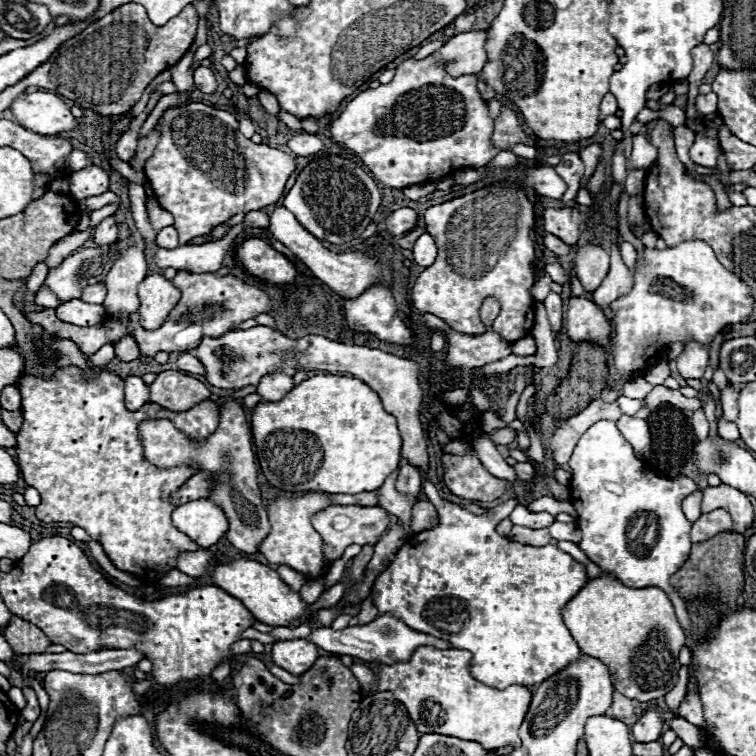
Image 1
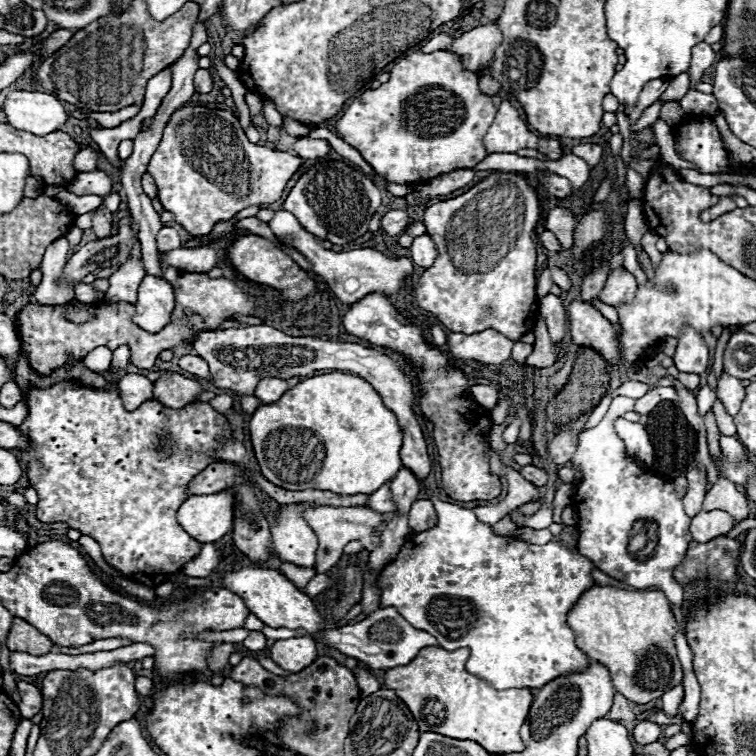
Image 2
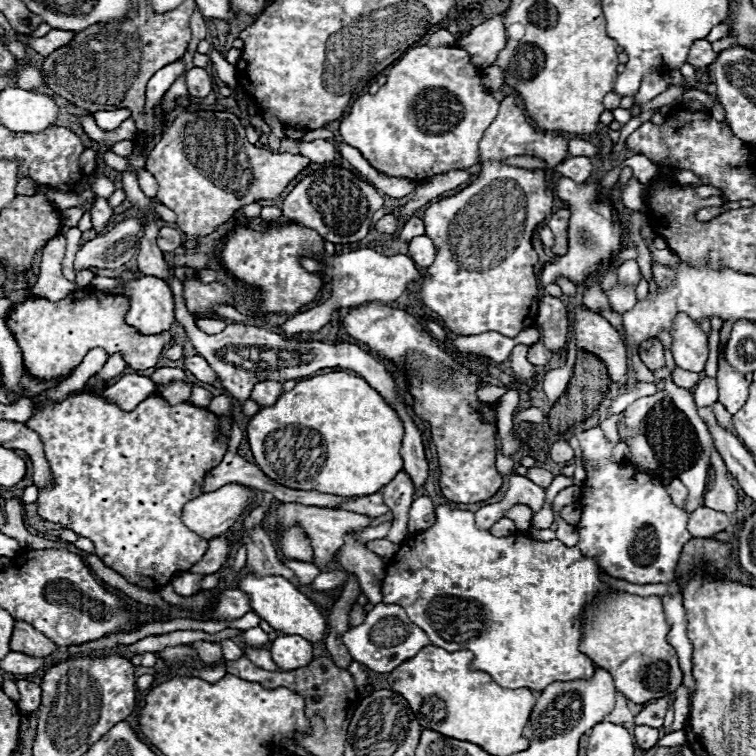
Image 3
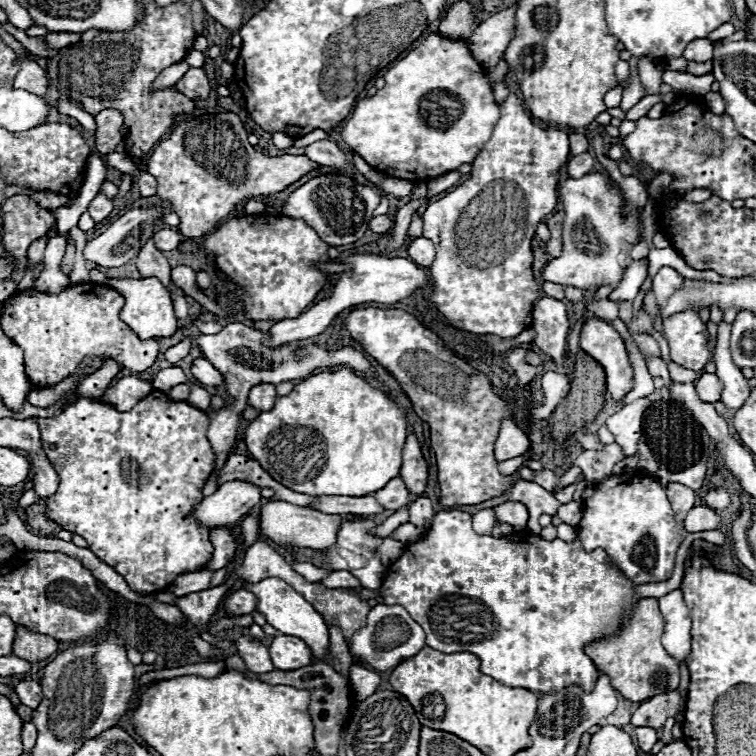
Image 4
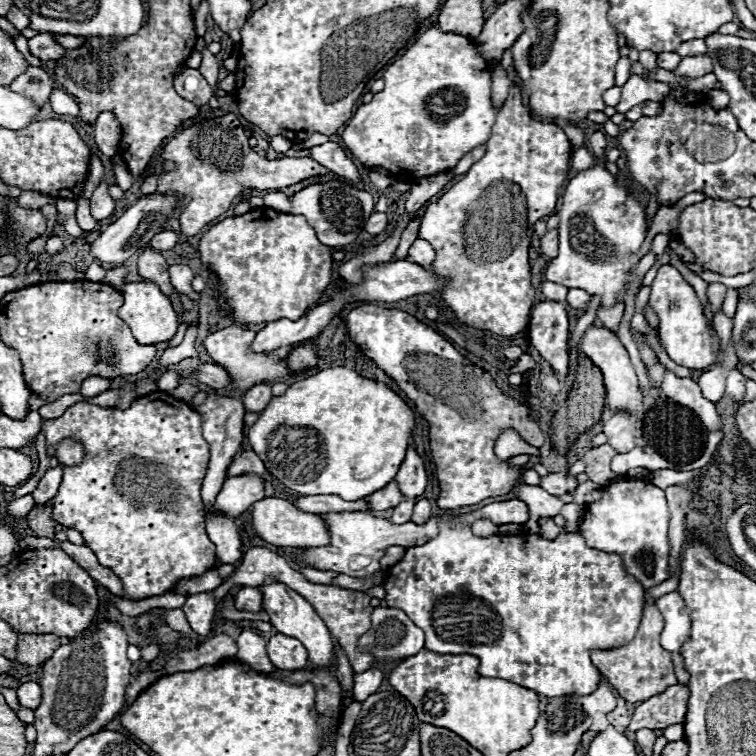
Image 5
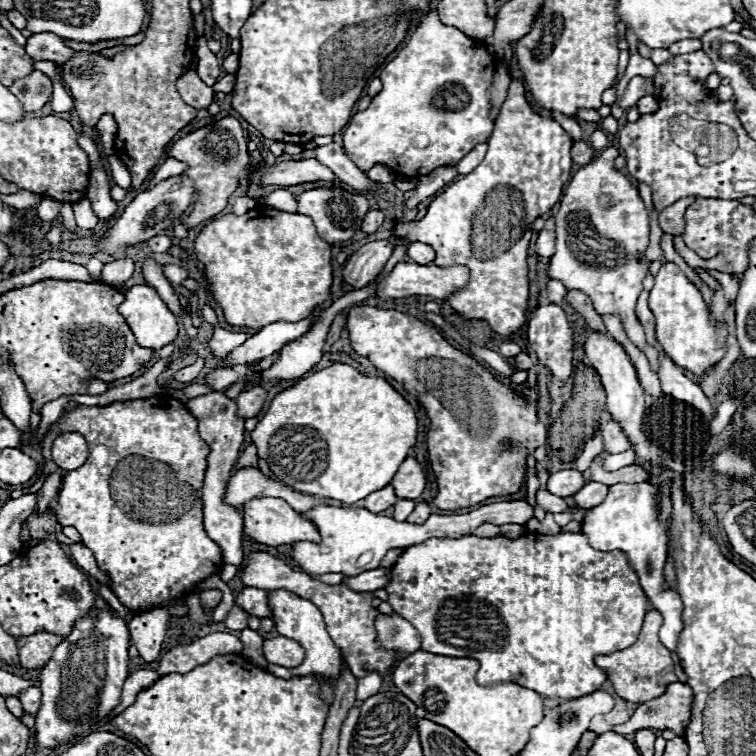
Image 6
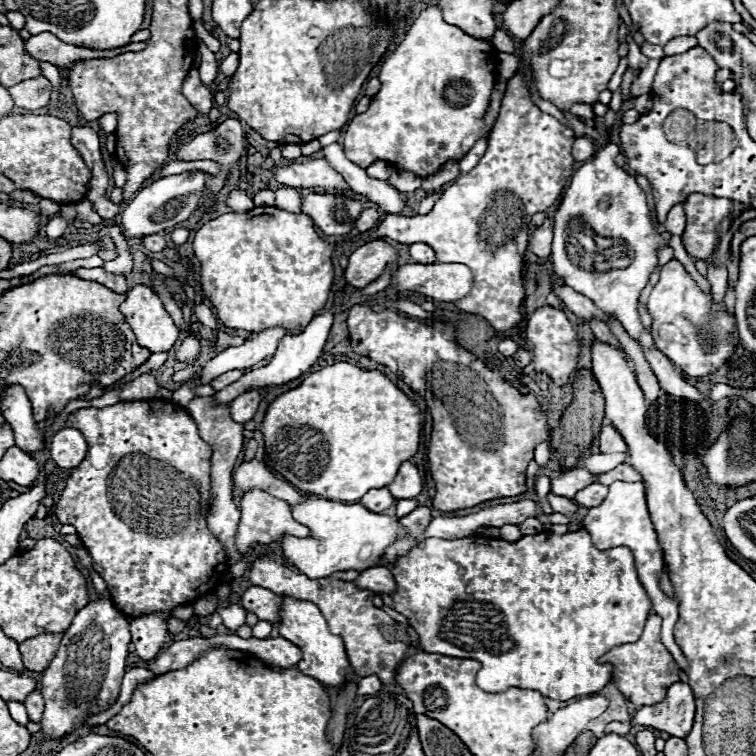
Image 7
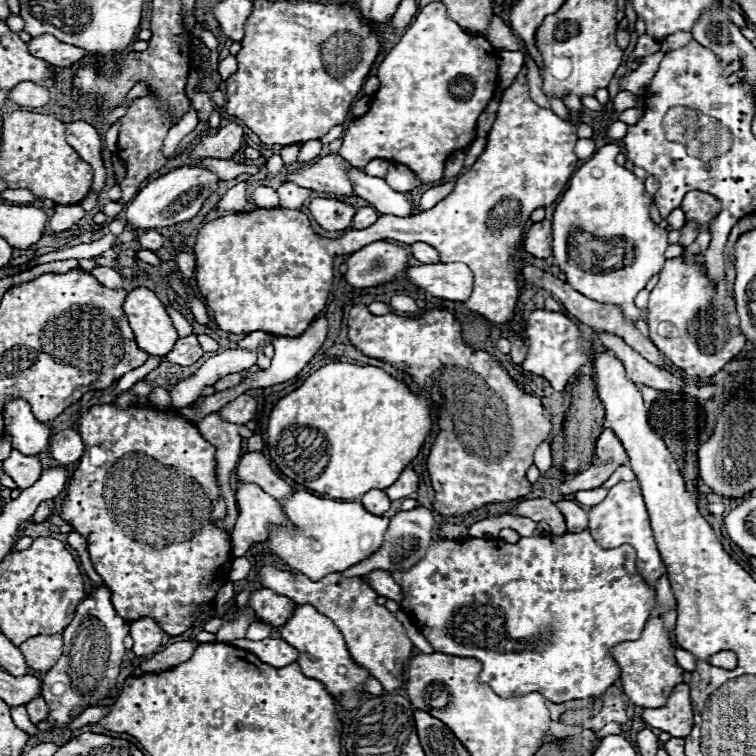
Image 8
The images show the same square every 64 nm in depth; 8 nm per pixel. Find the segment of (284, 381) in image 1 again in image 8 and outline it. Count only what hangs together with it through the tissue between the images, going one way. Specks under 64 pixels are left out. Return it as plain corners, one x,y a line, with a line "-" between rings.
242,394
238,396
236,400
232,400
230,404
226,404
222,410
220,410
222,418
228,420
228,422
234,422
234,424
246,424
254,418
256,414
256,398
254,396
248,396
248,394

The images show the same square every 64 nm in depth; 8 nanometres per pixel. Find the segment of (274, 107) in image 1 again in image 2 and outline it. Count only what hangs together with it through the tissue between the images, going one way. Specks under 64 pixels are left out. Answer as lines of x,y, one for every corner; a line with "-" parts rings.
262,96
262,104
264,104
264,116
266,116
268,124
272,124
272,126
276,126
276,128
282,128
282,116
280,116
278,110
274,108
274,102
270,102
270,100
266,100
266,98

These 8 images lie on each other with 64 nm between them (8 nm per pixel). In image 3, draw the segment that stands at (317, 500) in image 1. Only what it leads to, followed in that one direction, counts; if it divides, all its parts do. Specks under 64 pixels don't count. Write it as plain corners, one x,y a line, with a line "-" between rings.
298,524
290,526
290,528
282,528
278,532
278,546
282,550
282,554
290,560
298,560
298,562
312,562
312,546
310,546
310,538
306,536
306,532
302,528
298,528

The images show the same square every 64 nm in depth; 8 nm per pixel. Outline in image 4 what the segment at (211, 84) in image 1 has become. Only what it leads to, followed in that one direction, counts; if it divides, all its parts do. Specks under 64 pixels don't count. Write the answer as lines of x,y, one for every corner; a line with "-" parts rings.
190,68
176,84
176,88
192,100
206,100
210,94
210,82
204,68

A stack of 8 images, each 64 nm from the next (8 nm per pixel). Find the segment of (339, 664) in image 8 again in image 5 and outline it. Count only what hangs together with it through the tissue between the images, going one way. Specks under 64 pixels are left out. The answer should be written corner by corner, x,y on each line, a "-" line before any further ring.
272,582
272,584
264,584
258,586
258,590
262,592
262,606
270,616
270,624
286,634
286,636
294,636
296,640
302,640
302,644
308,648
308,666
306,668
318,668
318,666
326,666
330,668
334,664
334,648
332,648
332,636
330,630
326,628
326,624
322,622
322,618
316,614
316,610
312,608
310,602
306,602
298,592
290,590
286,584
282,582

